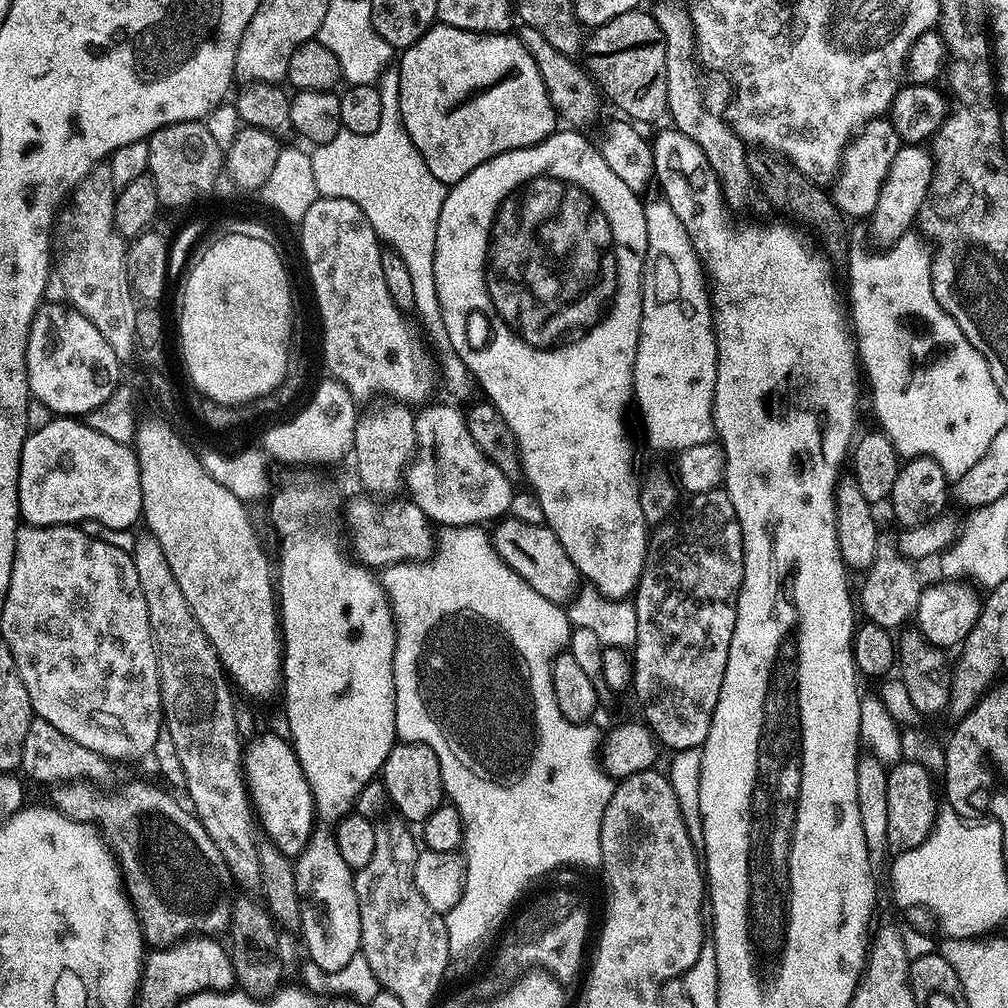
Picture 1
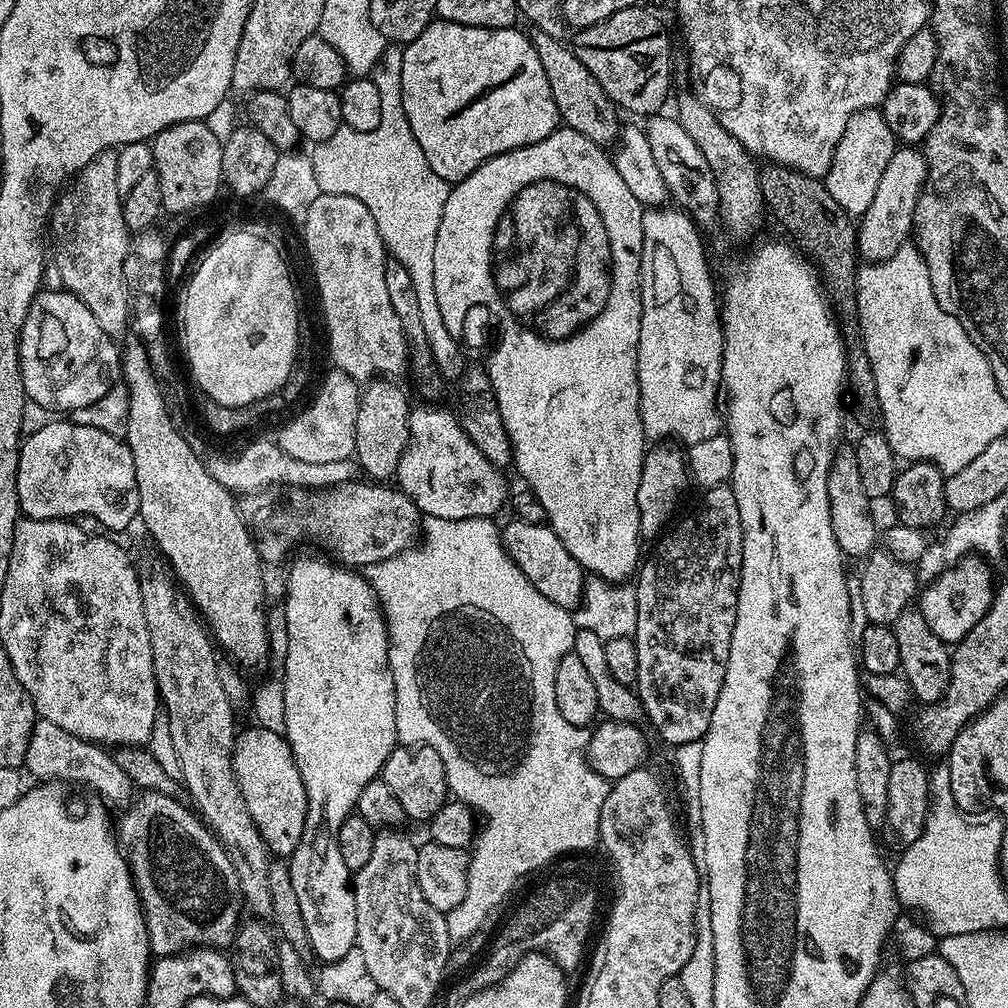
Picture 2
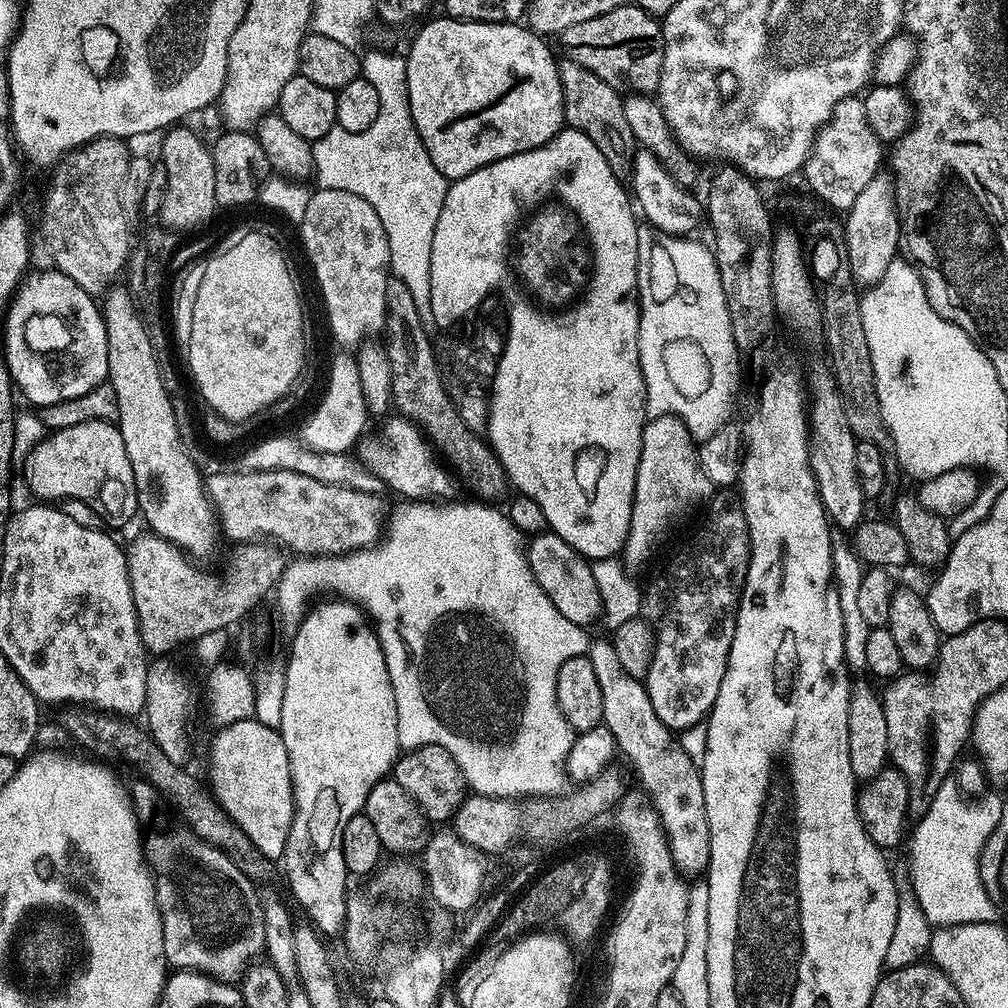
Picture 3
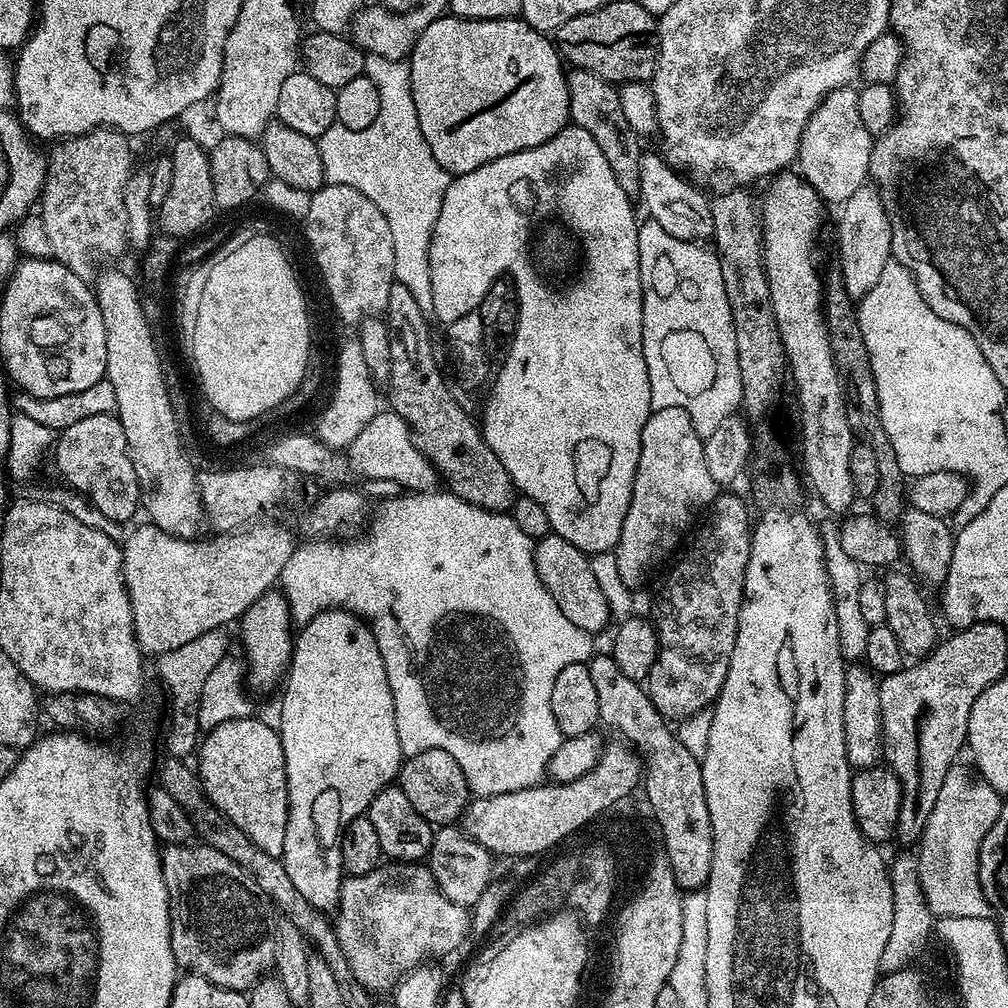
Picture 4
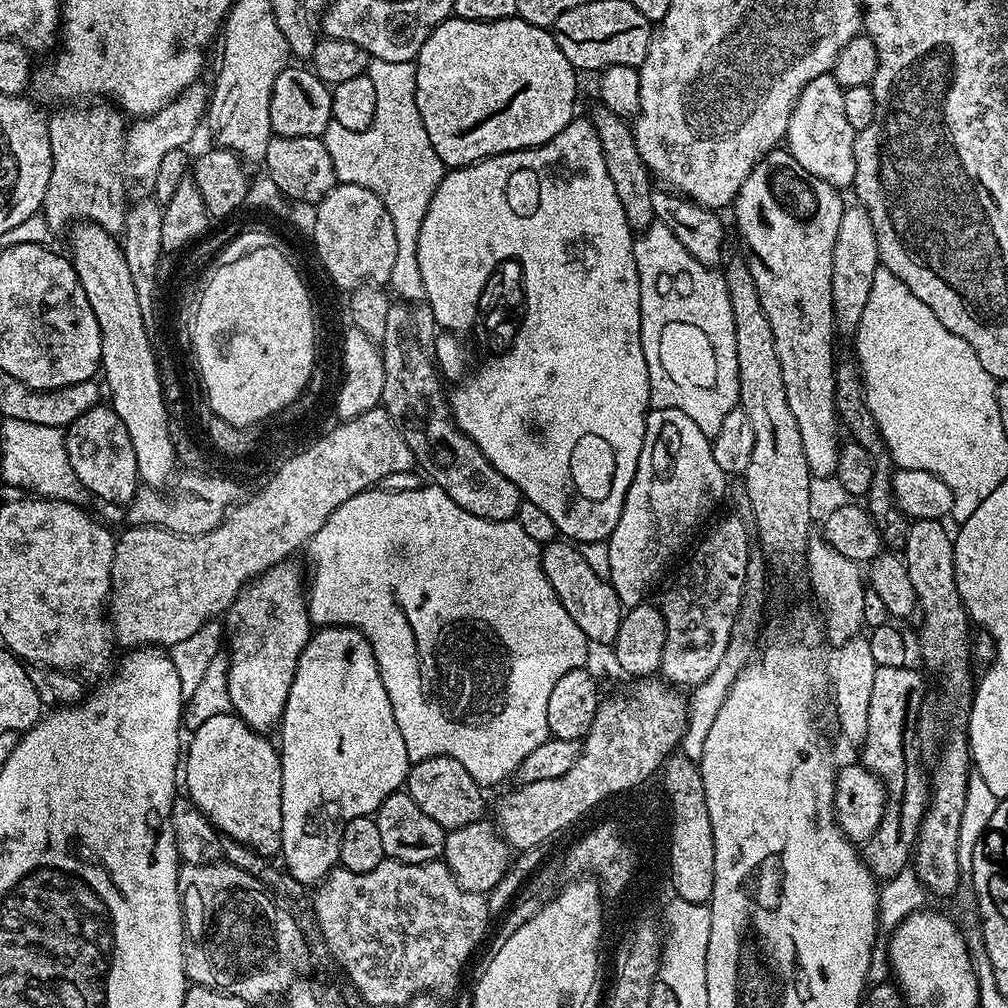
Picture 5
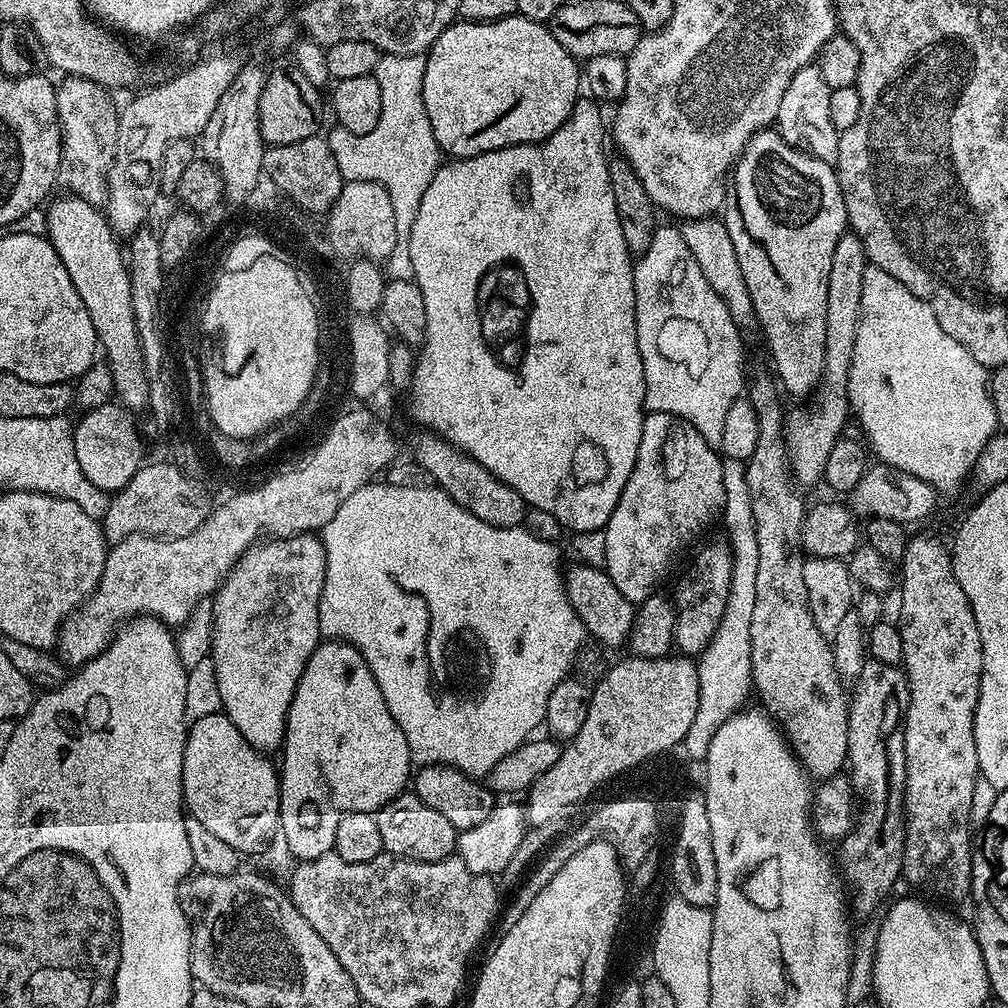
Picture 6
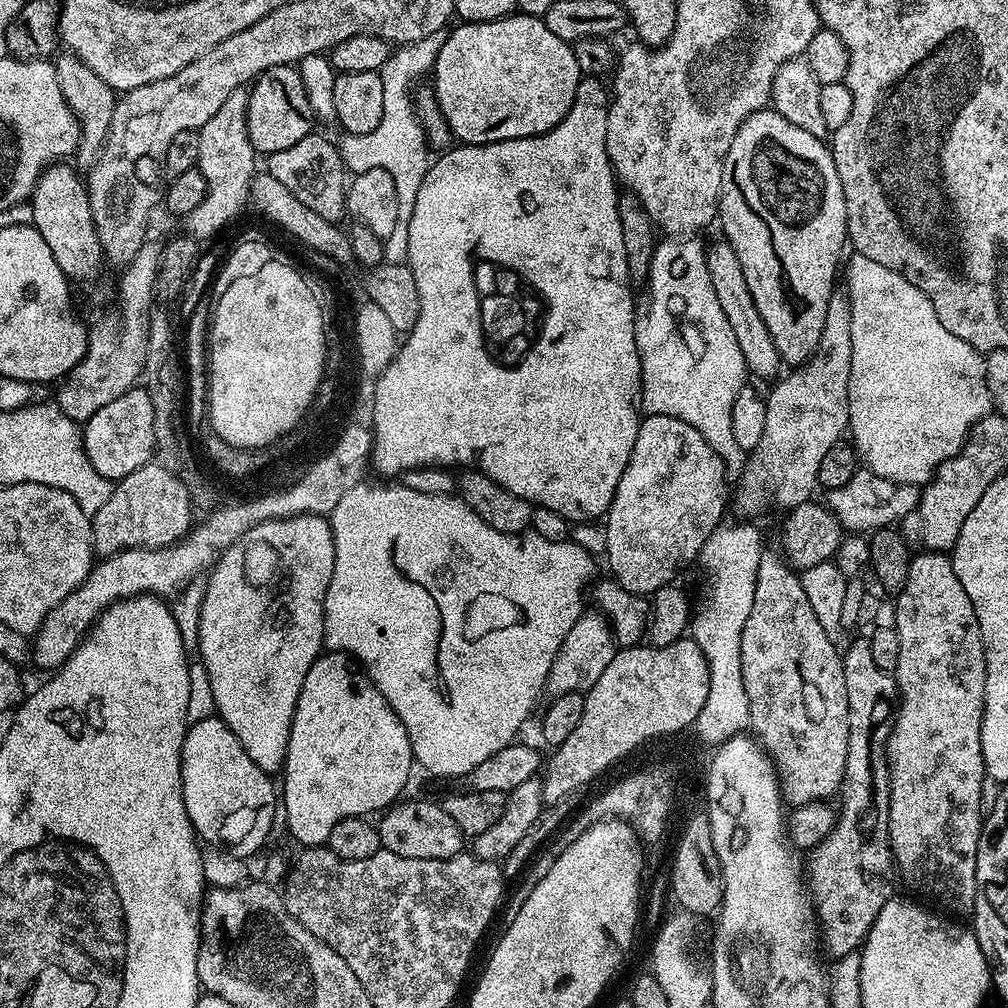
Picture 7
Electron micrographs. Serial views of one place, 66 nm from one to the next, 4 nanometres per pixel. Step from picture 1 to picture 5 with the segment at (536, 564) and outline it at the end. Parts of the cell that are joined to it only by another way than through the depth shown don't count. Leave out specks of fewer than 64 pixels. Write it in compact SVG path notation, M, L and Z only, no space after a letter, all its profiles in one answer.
M566 540L549 542L541 551L543 570L547 581L554 587L559 602L566 609L566 614L574 618L574 622L582 634L593 644L615 645L618 638L618 628L626 611L621 604L614 586L607 579L594 574L593 569L582 554L579 553L575 543Z

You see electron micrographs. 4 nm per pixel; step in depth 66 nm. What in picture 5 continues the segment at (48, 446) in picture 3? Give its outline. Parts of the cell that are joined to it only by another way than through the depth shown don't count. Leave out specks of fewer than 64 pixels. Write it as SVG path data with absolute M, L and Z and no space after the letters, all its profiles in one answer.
M111 406L86 410L82 418L68 425L64 441L70 466L74 466L74 474L82 486L86 486L88 493L108 504L127 505L138 487L134 446L130 446L130 434L126 434L122 418L118 418Z

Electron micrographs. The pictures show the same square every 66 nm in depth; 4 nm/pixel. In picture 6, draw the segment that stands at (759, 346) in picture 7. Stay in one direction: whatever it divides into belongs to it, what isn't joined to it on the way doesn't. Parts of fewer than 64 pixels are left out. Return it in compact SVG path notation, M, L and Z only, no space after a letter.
M710 215L685 220L679 225L679 230L682 238L686 238L686 246L690 246L690 254L694 254L694 262L702 266L702 275L706 277L706 282L710 282L714 294L724 300L726 310L730 310L730 318L737 328L755 329L754 302L750 302L750 290L746 290L746 278L742 278L742 266L738 266L738 254L734 254L734 242L730 242L730 230L726 230L723 219Z

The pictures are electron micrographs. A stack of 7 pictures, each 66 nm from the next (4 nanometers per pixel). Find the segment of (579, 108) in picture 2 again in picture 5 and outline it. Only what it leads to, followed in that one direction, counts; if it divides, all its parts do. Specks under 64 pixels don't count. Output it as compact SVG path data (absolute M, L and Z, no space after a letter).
M596 106L590 113L593 126L602 142L602 154L606 158L606 170L610 173L610 182L614 182L614 191L618 193L618 202L622 202L622 214L626 214L626 222L633 233L639 234L650 225L657 223L654 214L654 177L648 171L646 162L642 162L642 154L638 154L638 146L632 137L632 124L614 110Z

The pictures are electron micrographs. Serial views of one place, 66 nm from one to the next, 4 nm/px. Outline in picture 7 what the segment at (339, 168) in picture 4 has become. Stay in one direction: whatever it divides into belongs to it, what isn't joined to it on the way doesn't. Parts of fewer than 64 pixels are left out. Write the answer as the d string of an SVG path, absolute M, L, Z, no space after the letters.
M447 31L435 32L418 42L402 44L389 51L379 71L382 78L382 122L378 122L370 134L345 135L344 141L338 144L340 156L349 173L386 170L386 174L394 178L394 190L398 192L398 222L394 225L394 234L383 241L385 264L403 264L408 258L408 223L414 214L414 202L418 202L418 190L422 190L422 178L426 178L430 163L430 145L417 116L412 87L419 76L425 77L431 73L436 65L438 50L442 50L442 42L446 42L447 37Z

